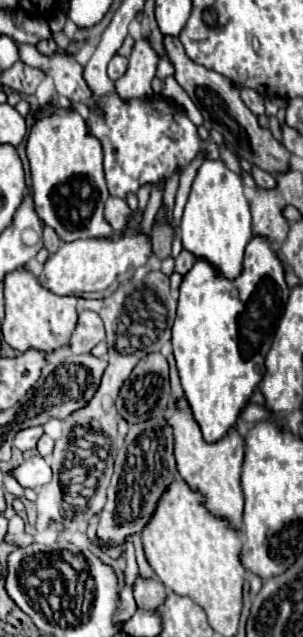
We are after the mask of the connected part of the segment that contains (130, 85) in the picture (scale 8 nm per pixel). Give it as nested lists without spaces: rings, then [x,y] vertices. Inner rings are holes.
[[[140,38],[132,48],[126,74],[114,82],[118,96],[124,100],[152,98],[154,92],[150,88],[150,82],[156,76],[156,66],[158,66],[156,50],[148,42],[148,38]]]

